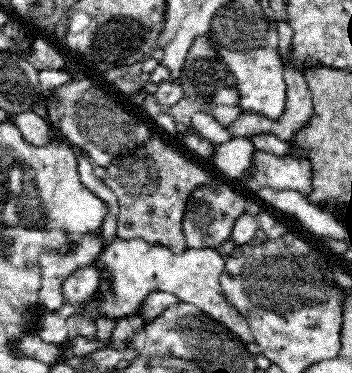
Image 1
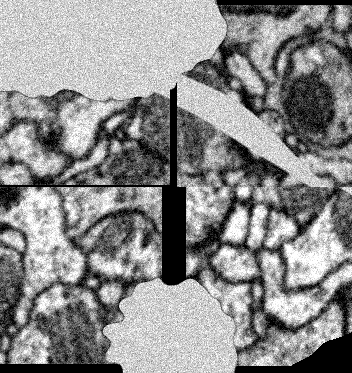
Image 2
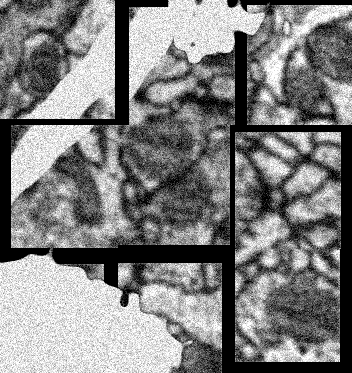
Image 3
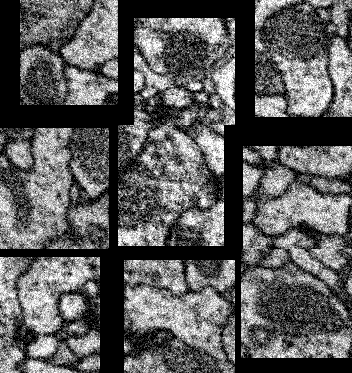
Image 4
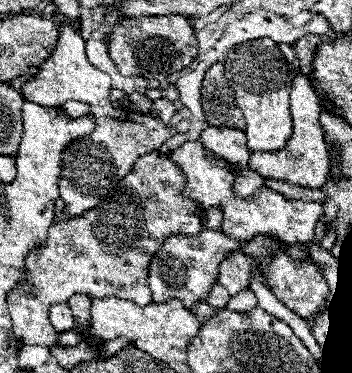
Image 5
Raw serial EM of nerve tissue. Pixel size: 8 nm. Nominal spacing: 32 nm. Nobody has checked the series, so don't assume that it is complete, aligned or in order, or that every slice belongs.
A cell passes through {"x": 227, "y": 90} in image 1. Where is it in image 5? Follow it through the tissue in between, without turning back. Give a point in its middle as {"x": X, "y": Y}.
{"x": 225, "y": 143}

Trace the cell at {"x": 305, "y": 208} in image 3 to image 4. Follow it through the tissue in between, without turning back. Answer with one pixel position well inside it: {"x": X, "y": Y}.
{"x": 303, "y": 207}

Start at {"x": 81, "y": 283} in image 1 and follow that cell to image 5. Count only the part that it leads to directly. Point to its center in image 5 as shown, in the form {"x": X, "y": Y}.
{"x": 62, "y": 318}

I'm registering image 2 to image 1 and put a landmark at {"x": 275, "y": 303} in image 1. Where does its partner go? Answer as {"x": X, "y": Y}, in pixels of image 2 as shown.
{"x": 60, "y": 342}

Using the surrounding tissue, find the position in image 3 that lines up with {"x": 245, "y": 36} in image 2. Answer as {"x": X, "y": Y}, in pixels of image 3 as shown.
{"x": 91, "y": 31}

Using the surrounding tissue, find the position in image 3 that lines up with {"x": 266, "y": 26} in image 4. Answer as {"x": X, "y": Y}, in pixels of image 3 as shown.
{"x": 310, "y": 42}

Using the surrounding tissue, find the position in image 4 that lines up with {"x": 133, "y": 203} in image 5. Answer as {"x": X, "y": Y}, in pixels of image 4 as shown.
{"x": 146, "y": 178}

